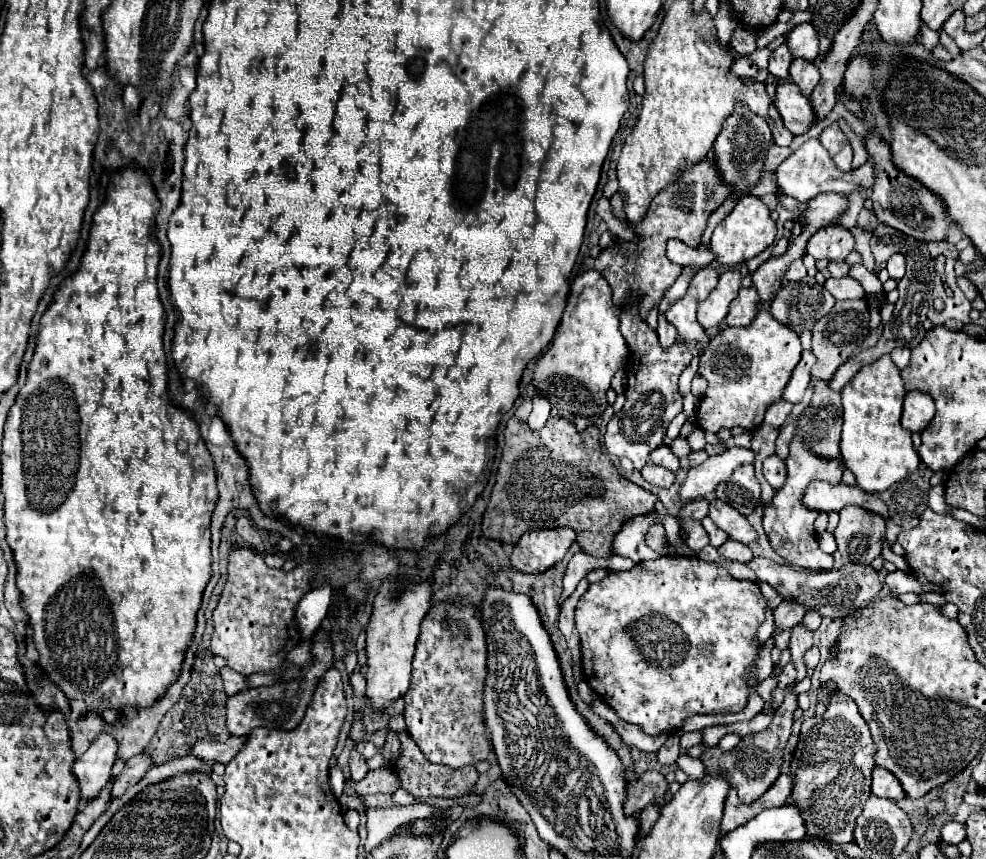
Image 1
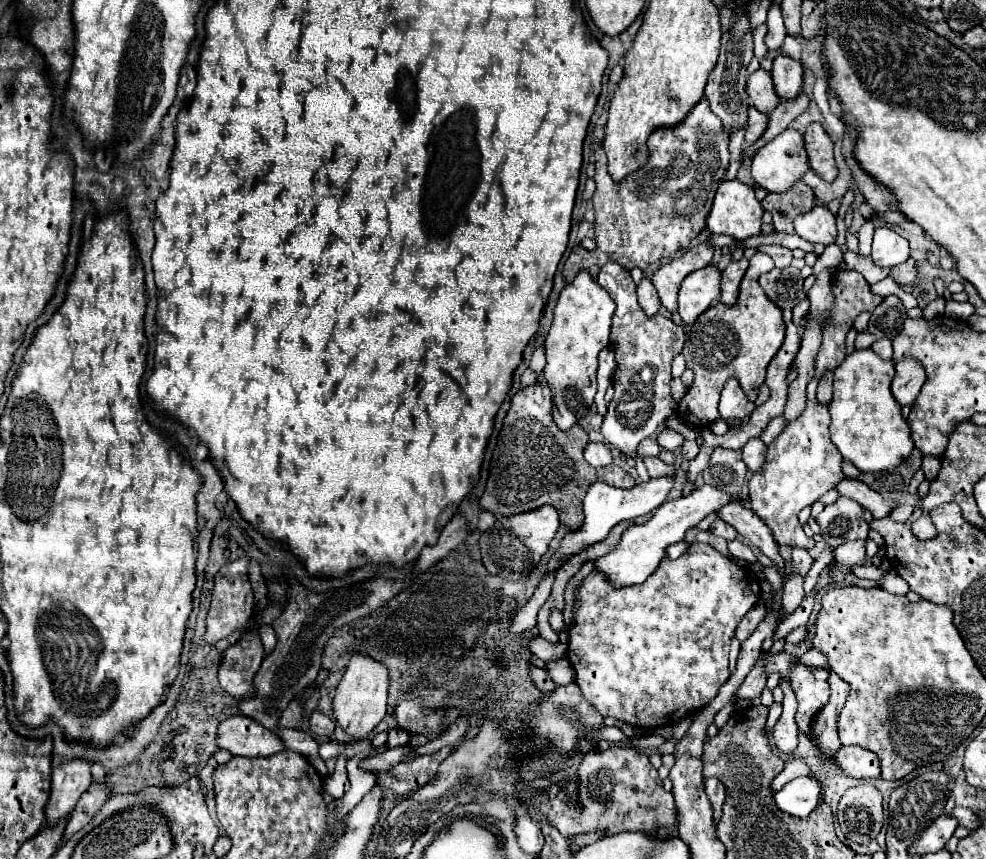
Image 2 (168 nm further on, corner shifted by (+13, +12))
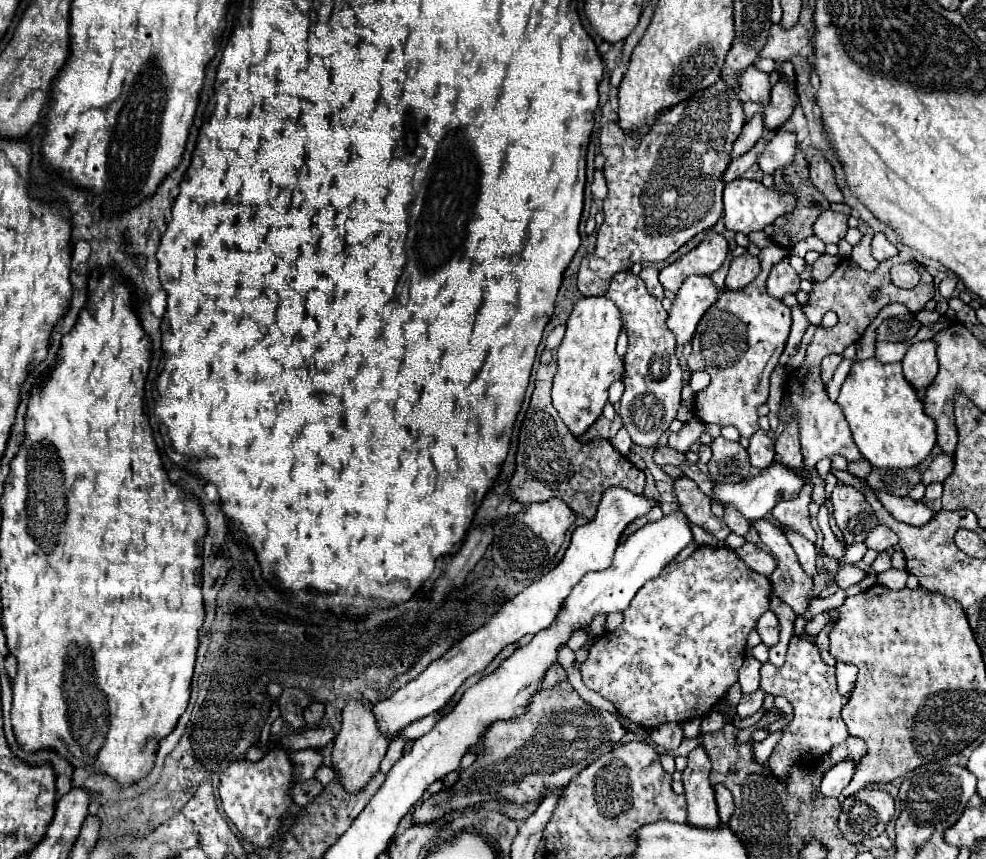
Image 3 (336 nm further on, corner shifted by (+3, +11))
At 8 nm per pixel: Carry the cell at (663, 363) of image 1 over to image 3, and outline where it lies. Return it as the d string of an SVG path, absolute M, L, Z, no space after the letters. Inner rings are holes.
M625 270L615 274L611 280L605 298L615 302L621 312L623 326L627 328L629 346L623 356L625 374L623 384L625 392L621 396L621 418L631 440L639 446L655 446L663 432L669 430L669 424L675 420L681 404L681 388L689 382L691 372L683 370L675 348L675 336L667 328L667 312L661 302L651 296L639 276Z

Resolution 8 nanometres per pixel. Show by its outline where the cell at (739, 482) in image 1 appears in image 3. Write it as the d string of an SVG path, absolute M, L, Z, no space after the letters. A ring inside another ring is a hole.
M719 436L713 440L711 450L713 450L713 456L707 468L713 482L735 484L735 482L745 480L751 474L749 454L739 442L731 442Z

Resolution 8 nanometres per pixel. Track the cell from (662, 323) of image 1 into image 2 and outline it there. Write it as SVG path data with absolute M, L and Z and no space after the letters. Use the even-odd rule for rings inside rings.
M649 279L641 281L641 285L637 287L637 297L639 297L639 305L645 311L645 315L653 317L653 315L659 313L661 301L659 301L657 291L655 291L655 287L653 287L653 283Z

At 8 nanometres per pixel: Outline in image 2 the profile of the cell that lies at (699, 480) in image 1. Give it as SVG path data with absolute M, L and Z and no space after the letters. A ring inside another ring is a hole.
M659 477L659 479L649 479L649 483L641 483L641 485L635 485L633 489L619 489L619 487L613 487L613 485L607 485L603 481L597 481L589 487L585 499L583 499L583 511L585 511L585 521L583 521L583 527L579 531L569 531L559 547L559 551L553 555L553 559L549 561L549 569L557 569L561 561L569 559L571 555L575 553L581 553L585 547L593 545L593 543L599 543L603 541L611 527L615 527L617 523L621 521L631 521L635 517L641 517L641 515L647 515L651 511L655 511L655 507L659 507L665 499L667 499L667 493L673 489L675 485L675 477Z

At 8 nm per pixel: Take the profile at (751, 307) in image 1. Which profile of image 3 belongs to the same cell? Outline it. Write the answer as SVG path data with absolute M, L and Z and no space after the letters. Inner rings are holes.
M745 252L743 256L731 260L731 268L729 268L725 284L729 290L741 290L749 282L753 282L757 274L759 274L759 258Z

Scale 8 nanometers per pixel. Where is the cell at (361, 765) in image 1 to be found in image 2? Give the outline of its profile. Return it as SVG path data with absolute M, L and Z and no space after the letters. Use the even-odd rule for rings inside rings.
M315 711L315 713L311 715L309 723L311 723L311 731L313 731L315 735L329 735L329 737L335 735L335 723L333 723L327 715L323 715L323 713L319 713L319 711Z

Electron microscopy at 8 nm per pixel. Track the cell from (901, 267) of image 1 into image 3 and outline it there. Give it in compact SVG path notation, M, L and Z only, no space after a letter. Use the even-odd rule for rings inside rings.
M875 234L873 242L871 242L871 254L877 262L881 262L881 260L887 260L887 258L895 256L897 248L883 234Z

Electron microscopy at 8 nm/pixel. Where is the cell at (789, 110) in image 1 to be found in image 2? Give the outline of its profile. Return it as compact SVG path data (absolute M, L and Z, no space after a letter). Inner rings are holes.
M759 69L749 77L747 93L749 93L749 103L765 115L769 115L781 101L781 99L777 99L773 79L765 69Z

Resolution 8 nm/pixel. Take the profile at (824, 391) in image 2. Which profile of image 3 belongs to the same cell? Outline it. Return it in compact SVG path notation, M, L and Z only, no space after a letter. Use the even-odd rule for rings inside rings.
M831 354L831 356L827 356L827 358L821 362L821 378L823 378L823 382L825 382L825 384L831 380L833 372L835 372L835 368L839 366L839 362L841 362L841 360L843 360L843 356Z

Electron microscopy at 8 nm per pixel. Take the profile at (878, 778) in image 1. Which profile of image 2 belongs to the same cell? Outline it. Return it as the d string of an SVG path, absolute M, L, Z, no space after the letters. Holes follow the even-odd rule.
M841 747L835 755L837 765L853 779L869 781L881 775L877 755L861 749L861 747Z

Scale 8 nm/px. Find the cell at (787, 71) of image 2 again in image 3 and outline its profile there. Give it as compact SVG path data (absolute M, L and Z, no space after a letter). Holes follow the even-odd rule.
M781 80L771 88L771 100L763 112L763 124L767 130L779 130L793 114L793 92L795 86Z

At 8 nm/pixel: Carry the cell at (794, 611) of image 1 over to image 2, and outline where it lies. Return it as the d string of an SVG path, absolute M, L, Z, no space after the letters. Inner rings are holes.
M793 549L791 557L785 561L785 577L789 577L789 571L797 571L797 575L805 577L811 565L813 565L813 559L805 549Z

